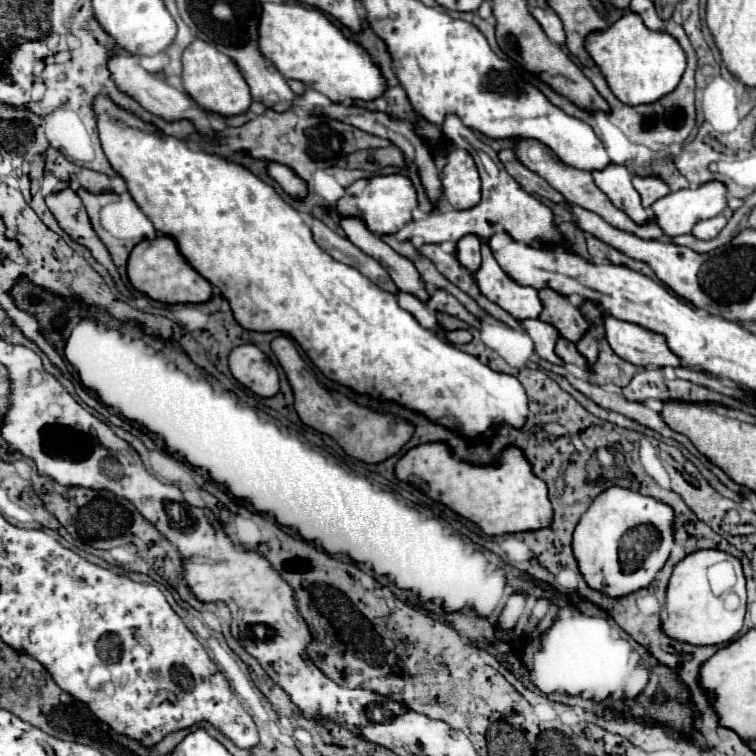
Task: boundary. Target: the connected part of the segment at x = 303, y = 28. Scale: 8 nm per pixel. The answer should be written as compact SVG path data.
M263 3L261 5L261 19L259 19L259 51L275 65L279 73L287 79L297 79L305 83L307 87L323 93L333 103L339 103L343 99L363 99L373 101L385 91L383 75L379 73L379 67L367 57L367 51L359 47L357 43L349 41L323 13L317 9L307 9L297 3Z

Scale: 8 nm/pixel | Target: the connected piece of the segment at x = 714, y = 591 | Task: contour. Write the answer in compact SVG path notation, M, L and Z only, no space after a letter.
M707 549L695 551L675 565L667 601L661 619L661 629L667 637L689 645L719 645L727 643L741 627L745 617L745 577L739 559L729 553Z

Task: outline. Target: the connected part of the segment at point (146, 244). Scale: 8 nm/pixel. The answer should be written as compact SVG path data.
M157 235L153 241L141 241L131 251L127 261L127 277L131 285L147 297L161 303L205 303L211 297L211 283L203 279L179 253L175 241L167 235Z

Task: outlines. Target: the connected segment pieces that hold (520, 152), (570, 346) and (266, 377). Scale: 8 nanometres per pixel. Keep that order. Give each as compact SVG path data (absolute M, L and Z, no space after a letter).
M511 139L511 143L515 145L513 151L515 151L515 157L519 159L519 163L523 163L529 171L537 173L539 177L543 177L543 179L545 179L553 189L557 189L569 203L579 205L579 207L583 207L583 209L587 209L587 211L593 211L593 213L597 213L599 217L603 217L609 225L615 225L617 229L623 229L623 231L629 231L629 233L635 233L635 235L639 235L639 237L643 237L643 239L653 239L653 237L657 239L657 237L663 235L663 231L659 229L659 225L657 225L653 219L651 219L647 225L643 225L643 227L641 227L641 225L635 225L621 209L615 209L615 205L609 201L609 197L595 185L593 175L591 175L589 171L575 169L575 167L559 161L559 157L557 157L547 145L543 145L541 141L537 141L537 139Z
M559 337L557 339L557 343L555 343L555 353L565 361L565 363L573 363L573 365L577 365L579 369L589 369L589 365L587 365L587 361L583 361L583 357L579 357L579 353L577 353L577 349L575 349L575 343L571 343L571 341L567 341L565 337Z
M239 345L229 353L231 375L259 397L279 393L279 375L275 365L255 345Z

